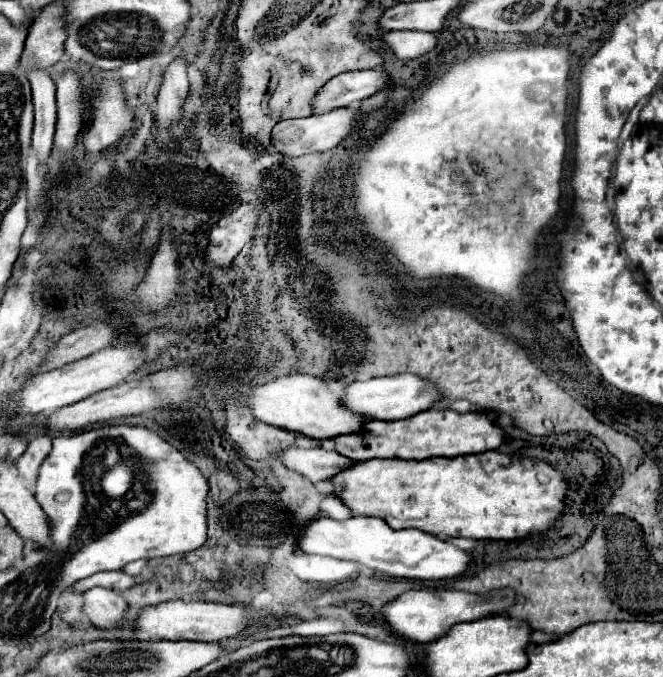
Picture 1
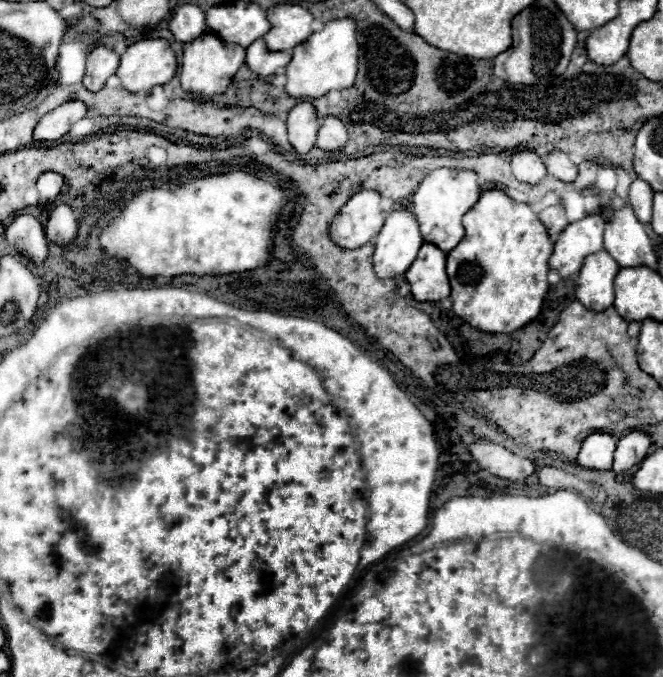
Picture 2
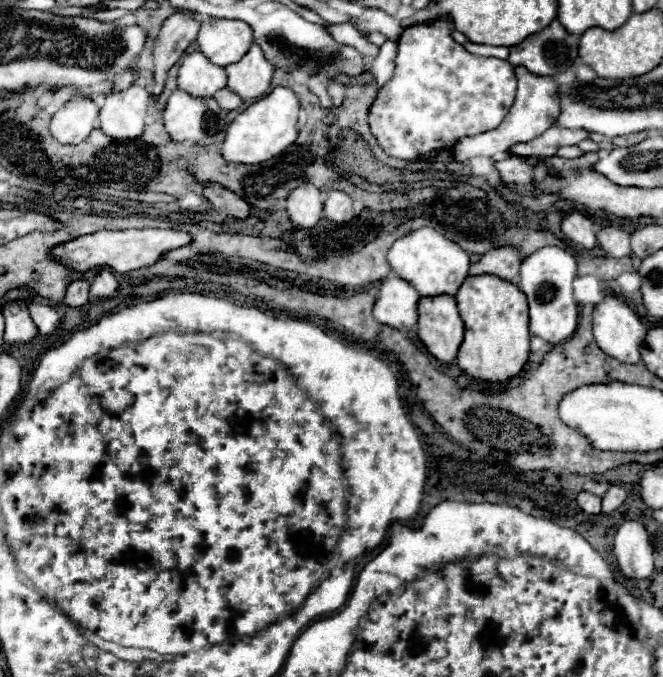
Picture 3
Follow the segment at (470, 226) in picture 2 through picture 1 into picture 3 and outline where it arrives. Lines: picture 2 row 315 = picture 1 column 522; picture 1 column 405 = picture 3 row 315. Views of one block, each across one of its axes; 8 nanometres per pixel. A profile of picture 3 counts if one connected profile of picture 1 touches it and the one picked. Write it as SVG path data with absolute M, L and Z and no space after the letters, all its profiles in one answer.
M468 276L458 294L454 296L458 300L458 312L464 322L464 342L460 346L460 352L456 356L456 364L470 376L478 380L488 382L504 382L508 378L514 378L522 372L528 356L530 356L530 330L528 330L528 300L520 292L520 288L508 280L500 280L496 276Z

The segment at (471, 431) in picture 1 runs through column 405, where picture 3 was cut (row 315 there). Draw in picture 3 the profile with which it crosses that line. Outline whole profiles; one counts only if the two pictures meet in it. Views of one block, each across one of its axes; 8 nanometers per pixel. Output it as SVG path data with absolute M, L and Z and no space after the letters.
M448 294L442 296L428 296L428 298L420 298L418 300L418 326L416 326L416 334L420 338L420 342L428 348L428 352L442 360L442 362L452 362L458 354L458 348L464 340L464 322L458 314L456 308L456 300Z

